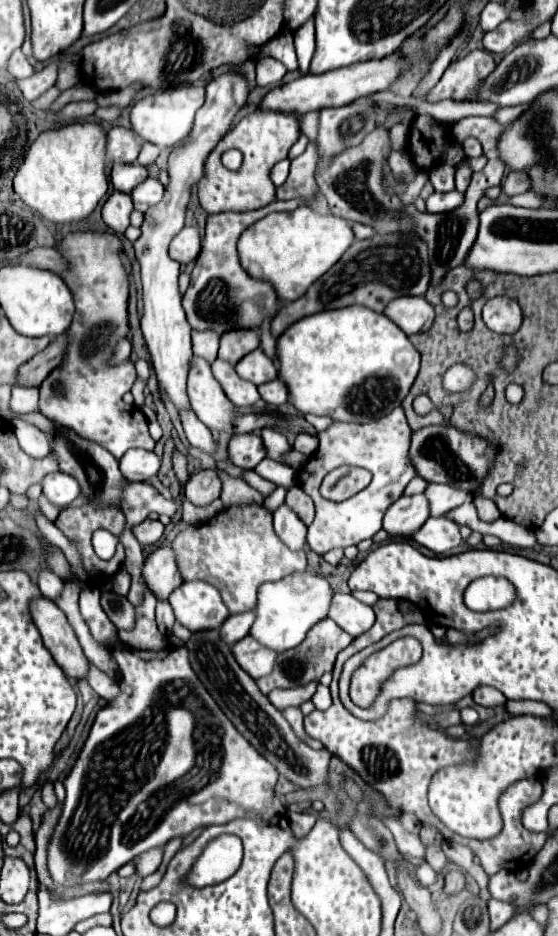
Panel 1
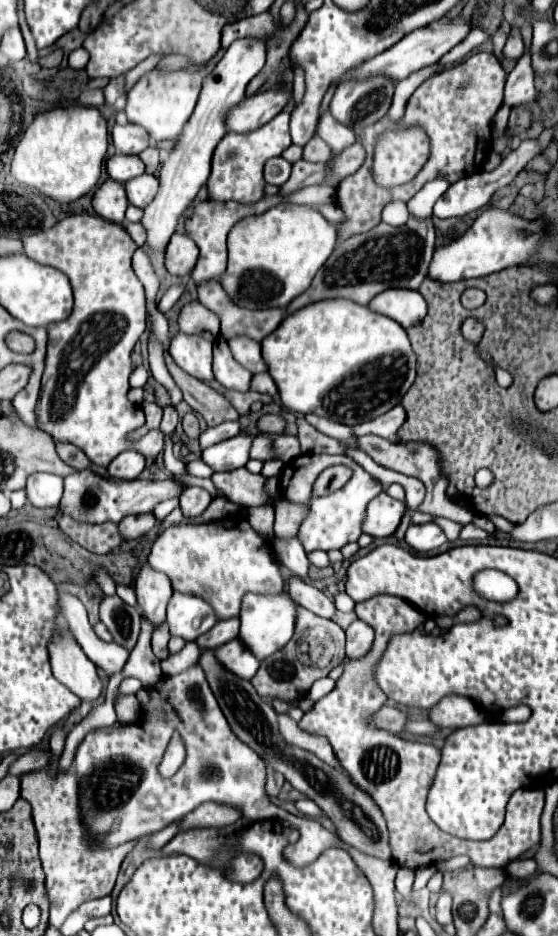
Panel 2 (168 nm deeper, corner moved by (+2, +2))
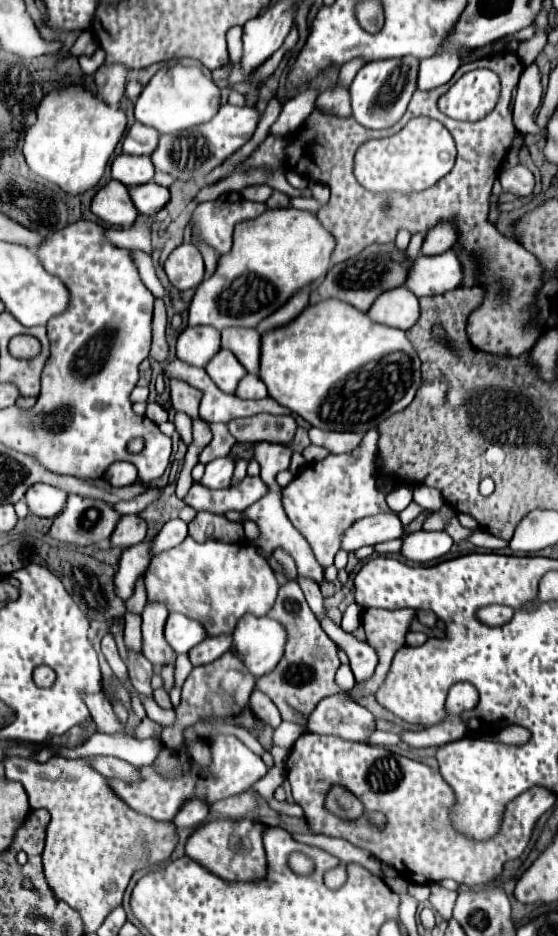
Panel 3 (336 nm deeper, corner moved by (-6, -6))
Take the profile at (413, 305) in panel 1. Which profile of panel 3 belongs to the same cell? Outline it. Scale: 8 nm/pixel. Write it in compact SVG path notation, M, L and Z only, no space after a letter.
M398 286L394 290L386 290L384 294L380 294L366 314L370 316L372 322L408 330L418 320L420 306L418 298L410 294L410 290Z

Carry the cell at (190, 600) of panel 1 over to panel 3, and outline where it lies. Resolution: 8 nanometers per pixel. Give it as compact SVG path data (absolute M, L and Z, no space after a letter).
M170 614L164 626L164 638L166 642L170 642L176 654L186 654L192 646L196 646L206 638L206 632L202 624L198 624L196 620L190 620L188 616Z

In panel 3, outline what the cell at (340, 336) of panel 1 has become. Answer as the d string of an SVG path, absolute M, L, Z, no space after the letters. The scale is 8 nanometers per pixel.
M326 300L308 306L290 324L262 334L258 378L266 384L270 398L290 408L312 426L364 434L366 430L376 428L380 420L404 410L414 400L420 386L420 358L404 330L374 324L366 314L354 310L346 302Z

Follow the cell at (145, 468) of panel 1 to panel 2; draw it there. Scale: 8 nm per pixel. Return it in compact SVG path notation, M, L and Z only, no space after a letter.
M126 450L122 452L114 462L108 466L108 474L112 478L122 478L122 480L136 480L140 472L146 466L146 458L136 452L136 450Z

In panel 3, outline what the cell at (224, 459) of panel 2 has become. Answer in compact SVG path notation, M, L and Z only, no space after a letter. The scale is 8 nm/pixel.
M228 456L212 460L206 464L206 472L200 478L200 484L206 488L228 488L230 486L230 478L234 472L234 460L230 460Z

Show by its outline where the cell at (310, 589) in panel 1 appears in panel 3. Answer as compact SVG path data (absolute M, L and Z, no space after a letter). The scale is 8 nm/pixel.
M246 614L238 620L238 624L232 632L232 654L242 658L242 664L256 678L274 670L274 666L280 662L280 658L284 654L284 644L286 644L286 630L282 630L280 622L274 622L268 616L256 618L252 614Z

